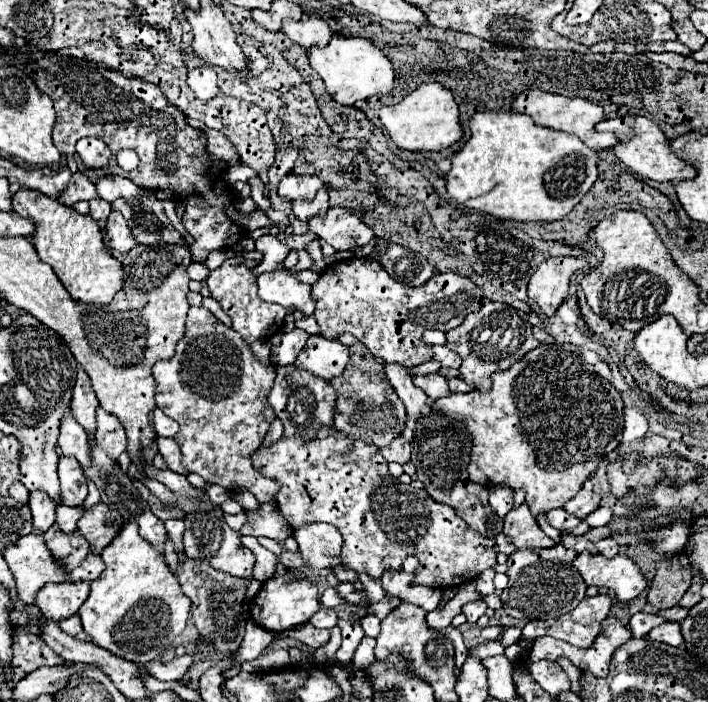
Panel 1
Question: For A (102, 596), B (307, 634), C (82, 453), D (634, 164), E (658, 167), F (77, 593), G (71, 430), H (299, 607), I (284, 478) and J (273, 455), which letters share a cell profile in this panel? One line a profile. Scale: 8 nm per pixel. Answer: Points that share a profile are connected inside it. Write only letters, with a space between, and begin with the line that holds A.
A
B
C G
D E
F
H
I J

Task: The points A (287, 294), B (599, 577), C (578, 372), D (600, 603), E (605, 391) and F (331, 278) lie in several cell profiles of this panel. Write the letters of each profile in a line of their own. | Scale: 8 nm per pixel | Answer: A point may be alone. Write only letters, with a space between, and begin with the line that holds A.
A
B
C E
D
F

